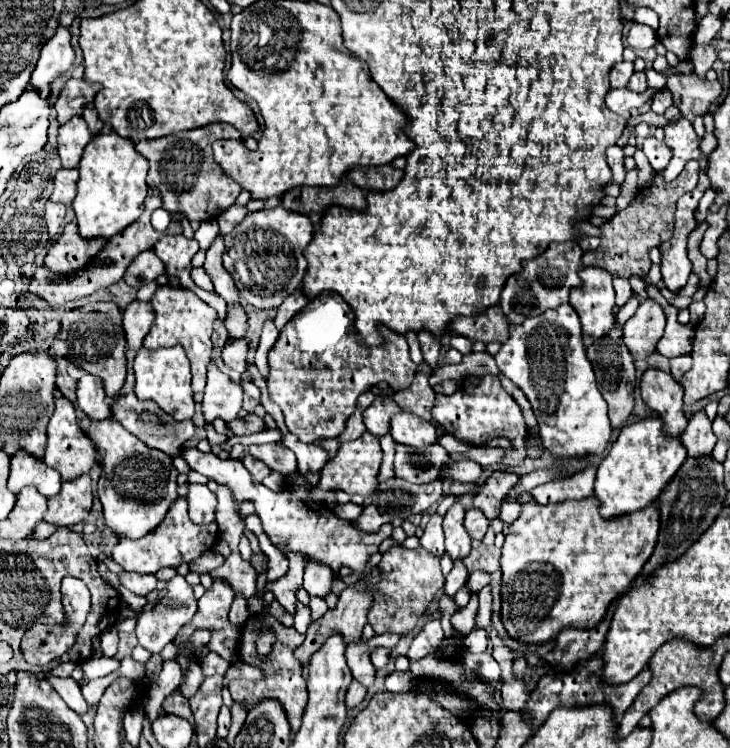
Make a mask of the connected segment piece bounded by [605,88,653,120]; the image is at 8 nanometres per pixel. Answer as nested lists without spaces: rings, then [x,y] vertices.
[[[611,88],[607,92],[607,96],[605,96],[605,102],[607,102],[609,110],[617,112],[619,116],[623,116],[627,120],[629,118],[629,110],[643,106],[651,98],[651,92],[653,90],[647,90],[643,94],[635,94],[631,90],[627,90],[627,88]]]

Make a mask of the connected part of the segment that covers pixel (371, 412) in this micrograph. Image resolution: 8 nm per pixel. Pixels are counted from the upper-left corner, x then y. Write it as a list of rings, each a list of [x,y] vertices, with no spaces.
[[[377,394],[373,404],[365,408],[363,422],[365,422],[369,432],[373,432],[375,436],[383,436],[389,432],[389,418],[397,412],[401,412],[401,408],[391,396]]]

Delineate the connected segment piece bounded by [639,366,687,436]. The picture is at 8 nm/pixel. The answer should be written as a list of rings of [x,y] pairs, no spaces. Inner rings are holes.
[[[649,366],[641,376],[641,396],[651,410],[665,422],[665,432],[681,436],[687,418],[683,416],[683,388],[671,378],[671,374]]]

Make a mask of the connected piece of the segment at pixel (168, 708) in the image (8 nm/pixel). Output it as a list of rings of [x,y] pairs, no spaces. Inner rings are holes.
[[[175,690],[175,692],[171,692],[165,698],[163,710],[165,712],[171,712],[171,714],[177,714],[177,716],[183,716],[183,718],[187,718],[193,724],[193,714],[191,714],[191,710],[187,710],[187,700],[183,698],[181,690]]]

